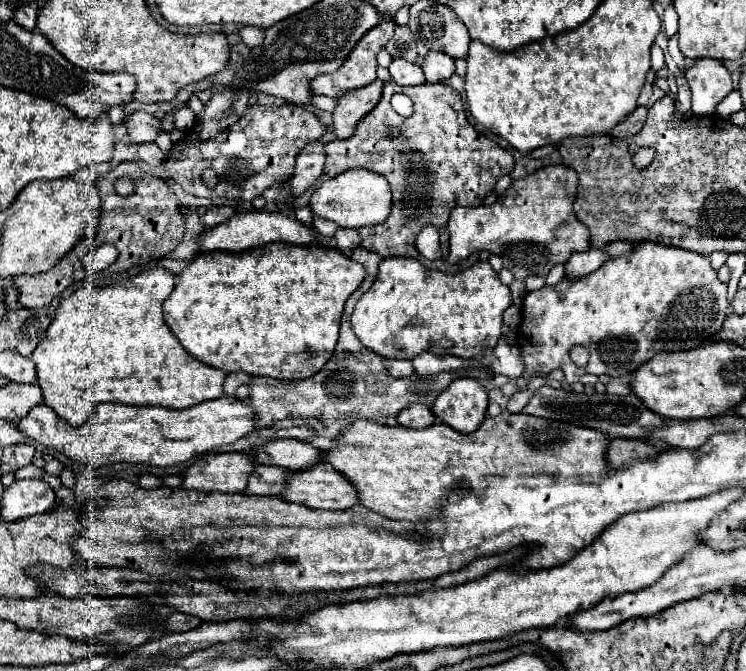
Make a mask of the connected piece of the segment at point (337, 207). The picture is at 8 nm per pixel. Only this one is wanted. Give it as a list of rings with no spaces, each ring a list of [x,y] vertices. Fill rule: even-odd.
[[[350,169],[344,171],[328,181],[324,181],[310,199],[310,209],[316,217],[334,221],[338,227],[366,227],[366,225],[376,225],[386,219],[390,213],[390,203],[392,203],[392,193],[390,185],[386,179],[378,173],[370,173],[364,169]]]

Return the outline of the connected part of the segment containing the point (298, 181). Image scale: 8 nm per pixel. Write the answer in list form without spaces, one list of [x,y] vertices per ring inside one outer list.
[[[320,141],[308,143],[296,157],[294,173],[288,179],[292,195],[300,197],[324,171],[324,149]]]

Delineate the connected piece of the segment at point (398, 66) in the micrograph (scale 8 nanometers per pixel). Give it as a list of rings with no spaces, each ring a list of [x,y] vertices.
[[[394,59],[388,69],[392,75],[392,81],[398,85],[422,85],[422,83],[426,83],[424,71],[416,63],[408,63],[404,59]]]

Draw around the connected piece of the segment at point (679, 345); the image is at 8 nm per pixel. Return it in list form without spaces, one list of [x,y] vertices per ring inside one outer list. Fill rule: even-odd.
[[[642,241],[630,255],[606,261],[594,273],[580,279],[562,279],[558,285],[544,285],[540,291],[532,291],[522,303],[520,325],[520,349],[524,357],[524,379],[538,377],[536,373],[550,373],[554,369],[564,371],[568,383],[578,383],[584,373],[620,377],[636,371],[660,351],[688,351],[710,341],[722,327],[728,313],[726,285],[718,281],[716,271],[710,267],[710,259],[686,249],[674,249],[658,245],[654,241]],[[584,345],[590,351],[586,367],[576,367],[570,359],[570,349]]]

